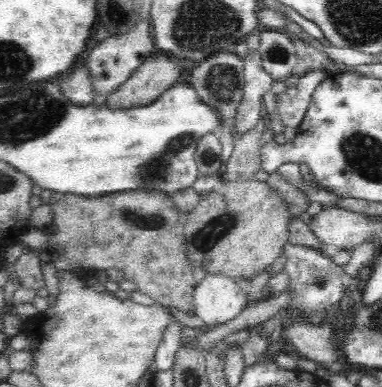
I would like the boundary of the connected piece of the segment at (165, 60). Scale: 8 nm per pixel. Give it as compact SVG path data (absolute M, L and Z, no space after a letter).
M155 49L105 101L111 109L119 110L149 105L161 93L184 79L182 68L182 64L176 63L174 58Z

